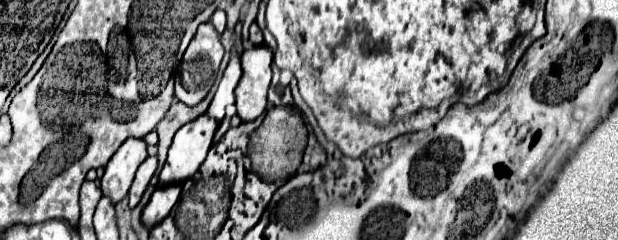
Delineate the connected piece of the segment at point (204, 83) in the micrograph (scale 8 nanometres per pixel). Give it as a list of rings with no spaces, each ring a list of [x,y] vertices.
[[[203,23],[197,29],[197,35],[193,37],[193,41],[189,43],[183,61],[175,73],[175,97],[193,107],[199,101],[205,99],[205,95],[209,93],[209,89],[213,87],[215,79],[217,79],[217,71],[219,71],[219,63],[223,59],[223,45],[219,41],[219,33],[215,31],[215,27],[211,23]]]

